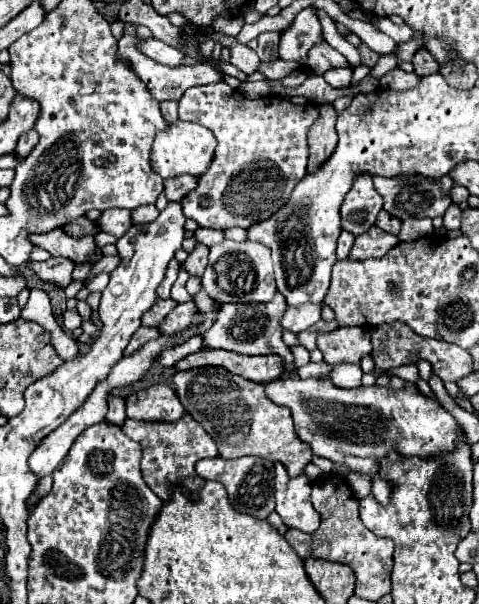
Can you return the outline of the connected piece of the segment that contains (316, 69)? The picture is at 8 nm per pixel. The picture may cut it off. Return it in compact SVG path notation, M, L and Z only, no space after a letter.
M328 43L314 45L308 57L308 75L322 75L332 67L350 67L350 63L346 61L344 55L340 55Z

